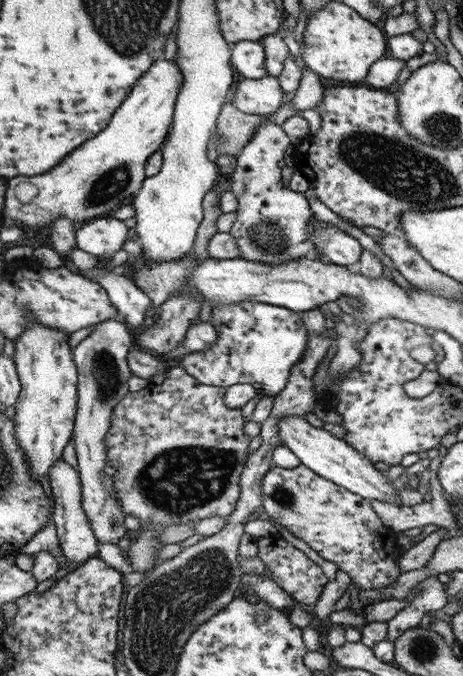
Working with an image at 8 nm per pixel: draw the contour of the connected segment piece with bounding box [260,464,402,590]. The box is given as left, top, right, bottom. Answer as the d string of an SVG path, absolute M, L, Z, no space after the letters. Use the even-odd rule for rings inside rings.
M303 464L293 469L271 466L263 476L260 484L262 494L262 510L269 519L277 521L289 531L293 537L301 539L311 550L320 554L323 560L334 562L342 573L347 574L351 584L363 590L380 589L389 586L400 574L396 560L402 551L391 542L392 536L383 525L375 511L369 506L367 499L361 498L349 489L330 480L317 476Z

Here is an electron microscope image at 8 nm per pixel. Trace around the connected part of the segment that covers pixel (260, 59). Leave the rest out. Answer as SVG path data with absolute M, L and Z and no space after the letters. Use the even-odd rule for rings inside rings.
M241 41L231 44L230 65L244 79L267 76L264 64L264 50L259 42Z

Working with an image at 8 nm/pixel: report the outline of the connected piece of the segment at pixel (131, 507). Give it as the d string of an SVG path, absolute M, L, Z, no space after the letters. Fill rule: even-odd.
M176 366L170 367L164 373L164 380L161 384L148 382L146 387L140 389L139 392L128 392L125 397L115 404L113 414L111 414L111 422L109 422L109 430L107 430L105 440L103 440L103 446L105 447L105 457L107 457L105 458L105 465L115 469L115 474L110 477L111 486L112 490L115 491L117 502L121 506L123 514L135 516L141 524L158 522L159 525L187 525L188 522L196 522L211 516L228 518L238 499L240 491L238 480L245 468L245 460L249 456L247 445L251 438L243 433L243 424L245 424L246 419L243 418L241 410L231 410L223 405L224 394L225 388L198 383L193 376L185 372L183 367Z

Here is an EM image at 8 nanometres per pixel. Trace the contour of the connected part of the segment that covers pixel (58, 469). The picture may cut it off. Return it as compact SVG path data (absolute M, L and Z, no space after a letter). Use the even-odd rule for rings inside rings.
M61 457L55 461L55 465L49 469L47 474L48 483L50 484L49 488L51 489L54 501L52 518L57 534L58 546L61 548L63 556L67 559L65 566L60 567L72 567L75 563L78 564L78 562L83 564L87 559L95 556L99 544L92 534L90 523L87 522L86 514L80 505L81 489L79 474L65 464Z

